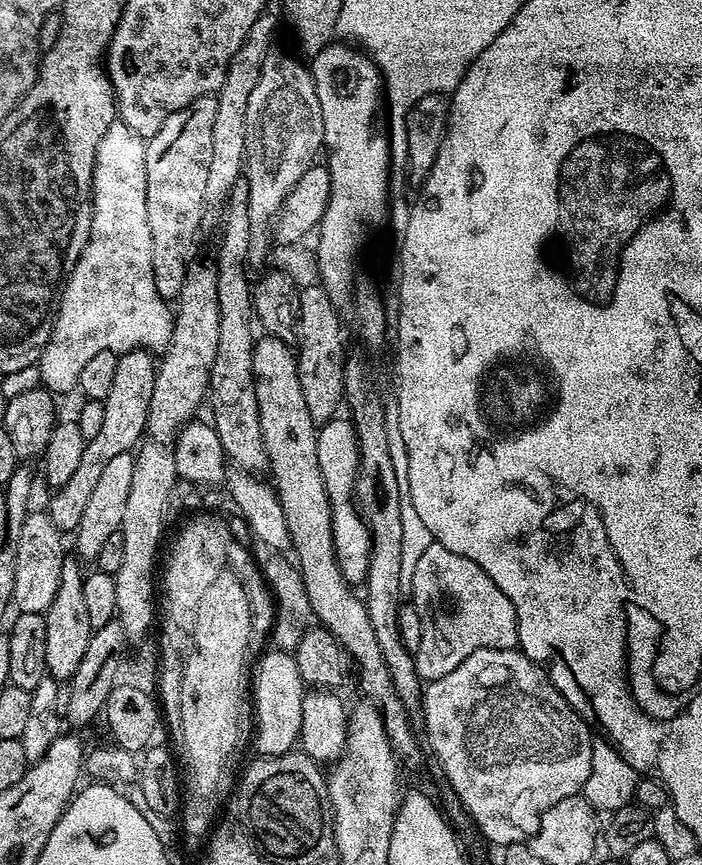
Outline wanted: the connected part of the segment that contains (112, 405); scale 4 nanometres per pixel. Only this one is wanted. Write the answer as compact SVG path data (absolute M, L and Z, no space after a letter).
M143 348L119 353L119 357L118 371L114 374L114 386L104 400L106 418L102 422L102 430L98 430L98 435L93 440L87 441L78 470L75 470L65 485L52 492L52 501L46 505L49 518L64 534L75 533L78 522L82 522L82 513L90 502L90 494L93 493L103 468L118 454L132 452L141 443L148 427L148 411L150 398L154 398L157 361Z

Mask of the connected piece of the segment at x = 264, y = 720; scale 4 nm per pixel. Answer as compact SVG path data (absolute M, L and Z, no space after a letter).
M265 651L257 659L252 673L254 748L260 756L280 756L297 747L302 726L302 698L306 691L304 679L298 674L295 655L271 651Z

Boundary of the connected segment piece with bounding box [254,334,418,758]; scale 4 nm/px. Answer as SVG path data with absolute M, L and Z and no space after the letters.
M264 334L257 339L254 350L254 390L258 394L258 418L262 422L262 442L266 446L268 468L272 472L276 496L280 499L282 510L286 514L288 526L287 537L292 540L292 548L296 551L302 582L306 586L306 594L310 594L310 606L313 617L338 641L345 653L356 663L360 671L360 688L367 699L380 710L384 720L386 734L390 738L390 746L397 757L417 755L418 736L412 731L412 719L402 706L398 694L394 690L394 682L390 682L390 670L386 670L386 662L382 658L382 650L378 650L378 642L374 639L374 626L370 622L370 614L366 610L363 599L354 593L353 585L346 577L336 561L334 550L334 530L332 529L332 504L328 501L326 486L322 478L322 466L318 466L318 442L316 433L318 425L310 418L310 410L306 410L306 401L302 395L302 382L298 382L298 366L296 352L287 340Z

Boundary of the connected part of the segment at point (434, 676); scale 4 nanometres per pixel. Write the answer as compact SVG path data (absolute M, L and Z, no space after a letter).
M433 543L426 546L422 558L418 558L418 566L414 566L410 585L410 602L418 610L418 618L422 618L422 642L414 649L416 669L421 681L437 680L442 674L450 674L458 662L466 662L474 650L483 648L515 648L519 645L518 626L514 606L498 586L470 558L462 558L462 554L454 554L454 550L446 550L446 546Z

